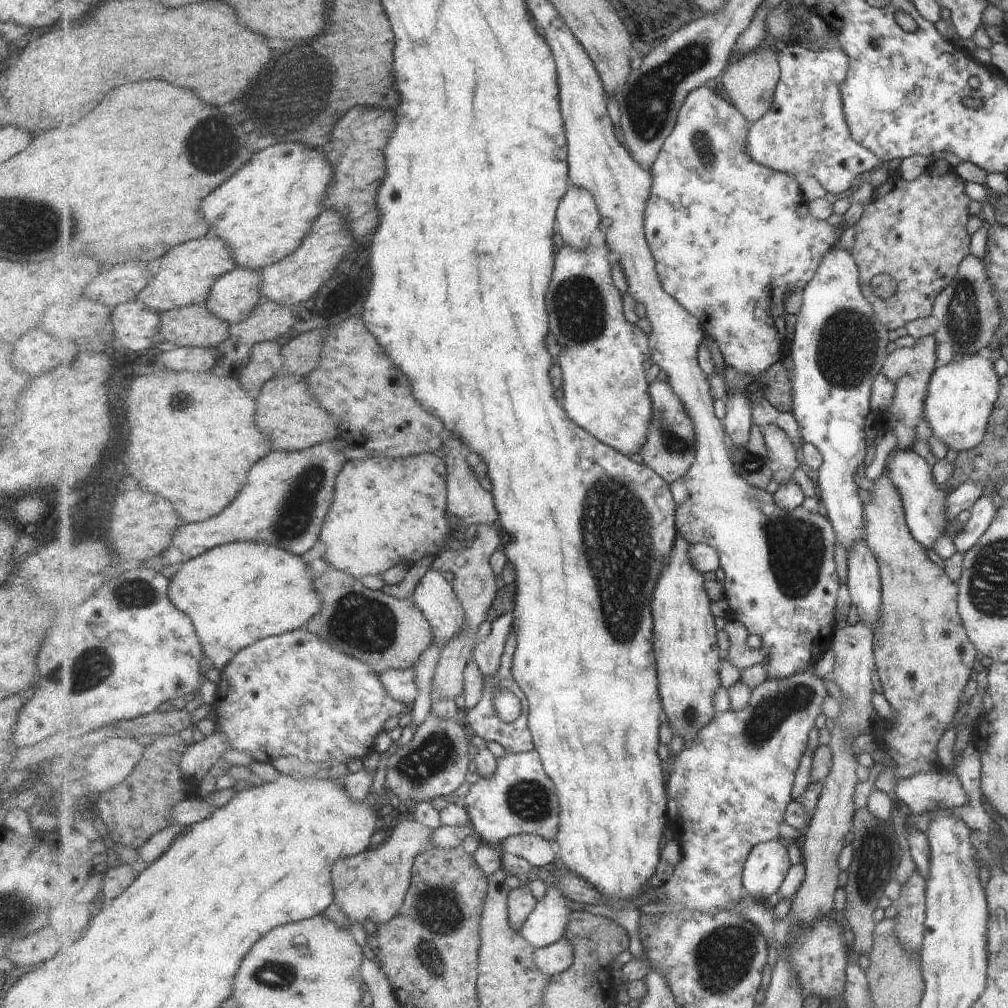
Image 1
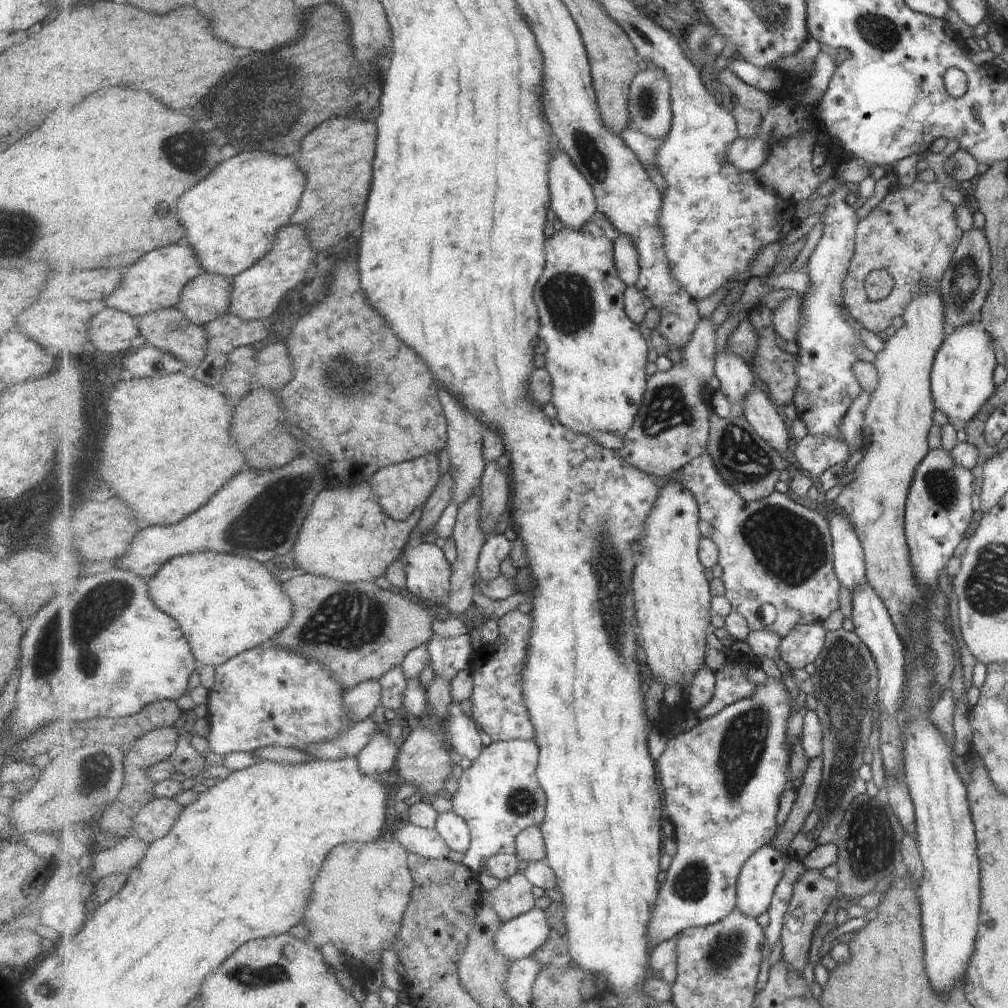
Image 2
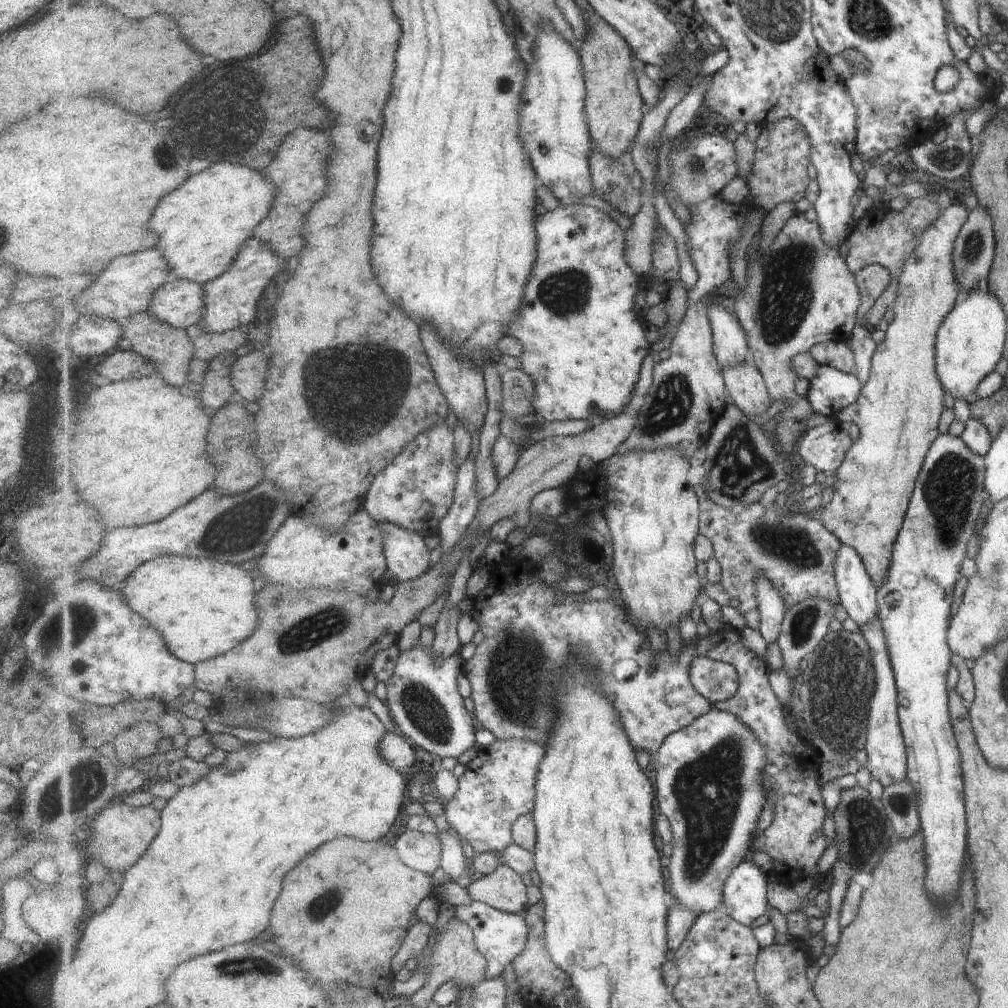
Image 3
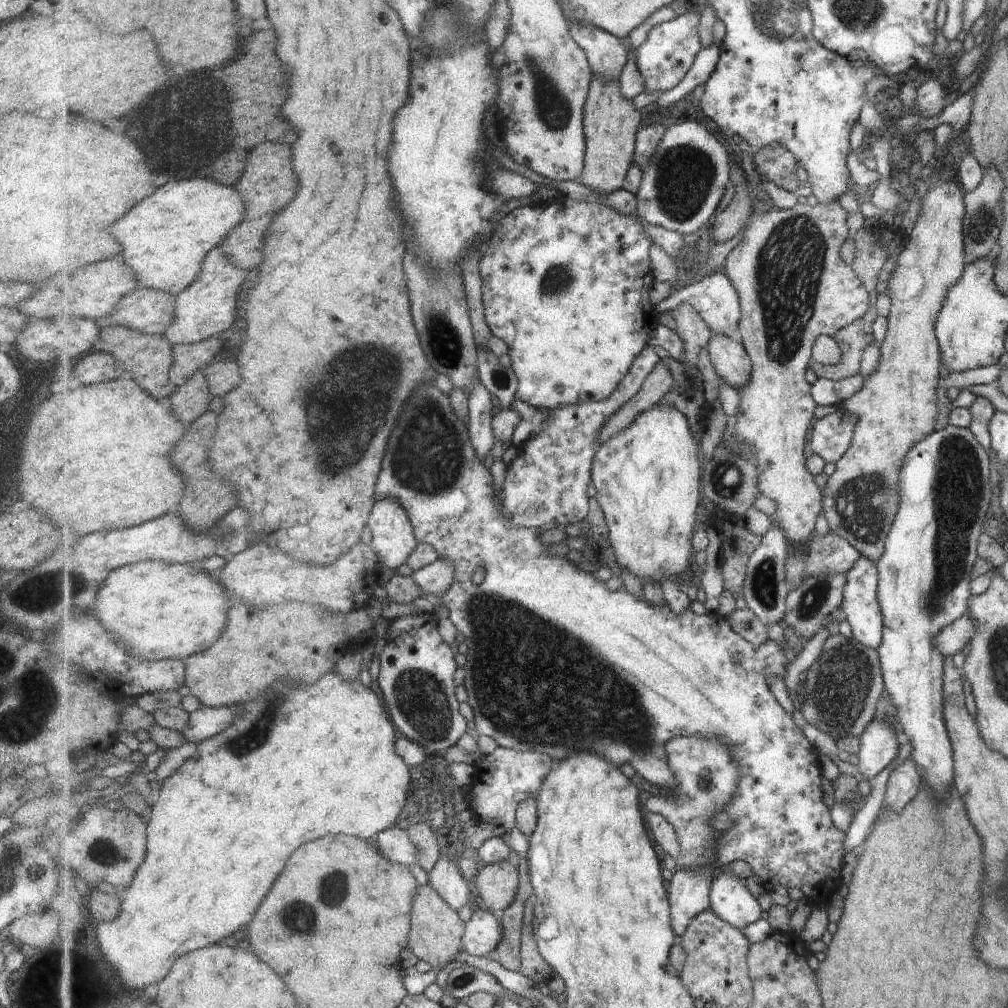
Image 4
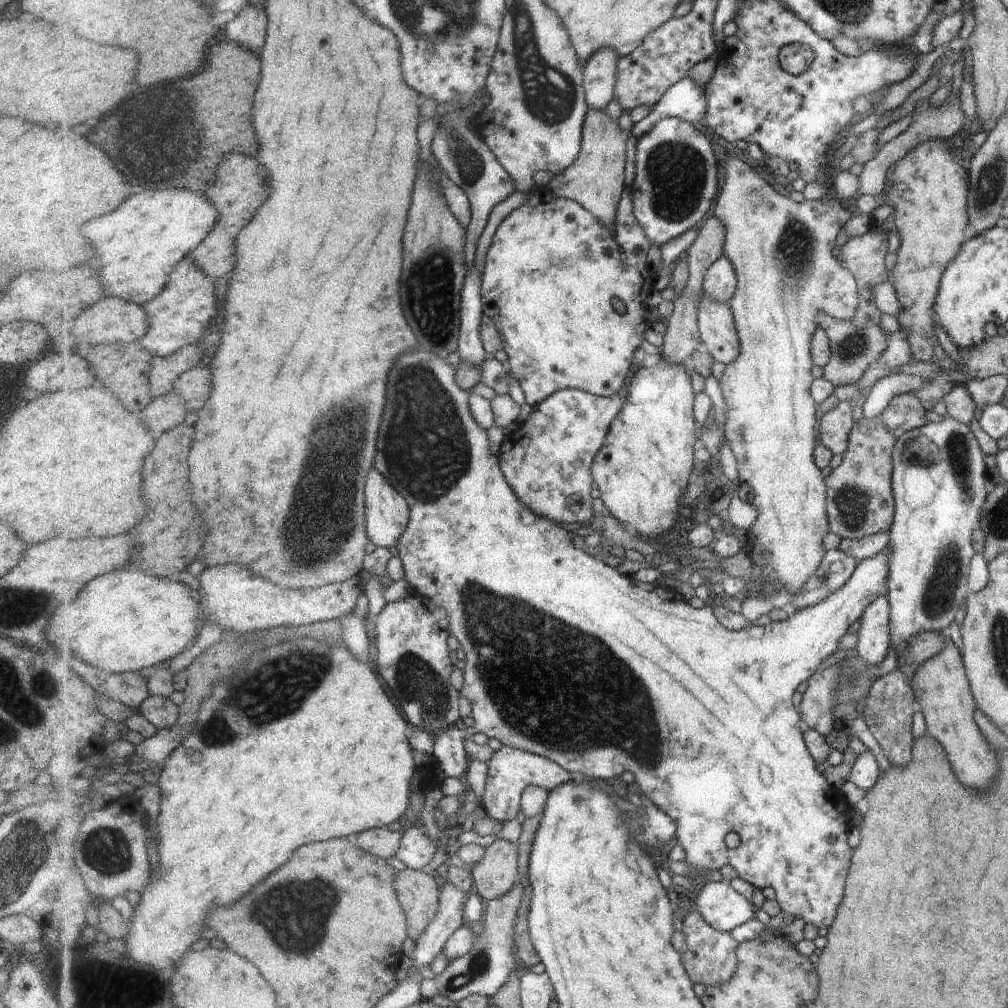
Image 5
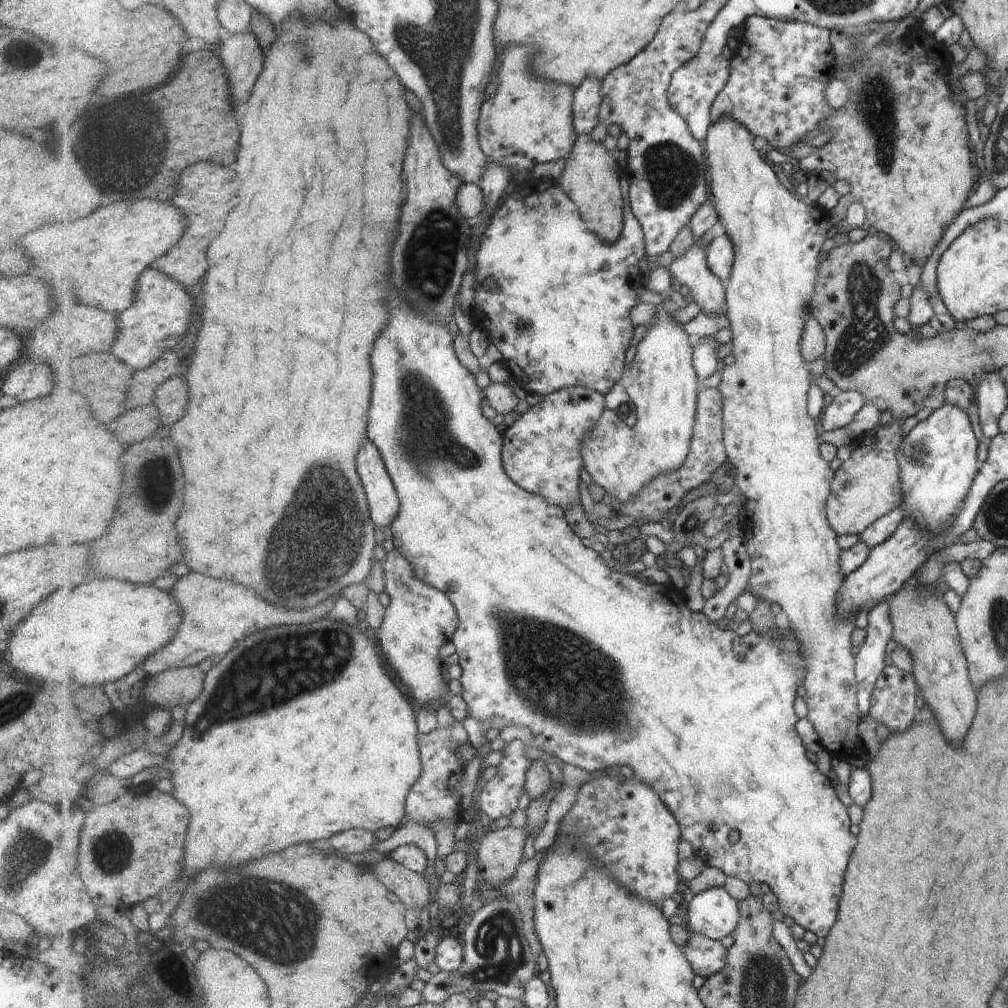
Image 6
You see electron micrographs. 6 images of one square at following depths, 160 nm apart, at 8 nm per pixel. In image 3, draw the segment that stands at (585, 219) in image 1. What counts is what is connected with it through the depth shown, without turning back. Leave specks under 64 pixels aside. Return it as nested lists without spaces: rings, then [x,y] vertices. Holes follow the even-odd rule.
[[[545,22],[542,25],[542,30],[540,31],[540,38],[538,39],[538,50],[536,55],[538,56],[538,62],[535,67],[529,67],[527,71],[527,80],[526,88],[524,89],[523,100],[525,104],[522,104],[520,111],[522,112],[522,120],[520,125],[522,126],[522,139],[526,144],[526,149],[530,154],[530,160],[534,166],[535,172],[538,174],[539,184],[544,184],[557,198],[559,203],[564,205],[579,205],[583,196],[589,196],[594,191],[594,186],[592,183],[592,174],[590,169],[590,128],[588,127],[588,116],[585,113],[586,108],[586,98],[587,98],[587,89],[586,89],[586,80],[583,78],[582,73],[582,60],[580,54],[578,53],[577,48],[572,44],[569,44],[568,41],[558,33],[551,25]]]

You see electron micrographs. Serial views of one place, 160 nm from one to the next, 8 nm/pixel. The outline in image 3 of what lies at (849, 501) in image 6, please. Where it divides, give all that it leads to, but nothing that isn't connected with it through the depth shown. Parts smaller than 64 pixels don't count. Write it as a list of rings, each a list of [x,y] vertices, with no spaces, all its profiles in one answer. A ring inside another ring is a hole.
[[[953,202],[940,212],[920,236],[898,277],[896,300],[892,306],[893,320],[887,325],[884,339],[875,345],[869,367],[868,380],[855,404],[849,404],[838,414],[843,424],[853,422],[859,430],[857,440],[851,443],[846,459],[836,471],[835,496],[822,510],[822,521],[843,543],[851,546],[866,567],[866,572],[878,589],[886,582],[892,546],[900,529],[911,491],[929,445],[938,435],[937,425],[942,411],[942,388],[934,371],[936,330],[944,316],[955,306],[958,284],[951,268],[953,239],[967,216],[964,205]]]

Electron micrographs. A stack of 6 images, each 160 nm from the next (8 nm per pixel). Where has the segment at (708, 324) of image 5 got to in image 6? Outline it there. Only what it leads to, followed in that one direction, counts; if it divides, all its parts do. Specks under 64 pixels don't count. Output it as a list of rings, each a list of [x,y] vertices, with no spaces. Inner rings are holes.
[[[702,238],[692,245],[687,254],[674,259],[670,268],[674,278],[691,289],[693,301],[705,315],[719,318],[726,315],[726,284],[711,272],[708,252]]]

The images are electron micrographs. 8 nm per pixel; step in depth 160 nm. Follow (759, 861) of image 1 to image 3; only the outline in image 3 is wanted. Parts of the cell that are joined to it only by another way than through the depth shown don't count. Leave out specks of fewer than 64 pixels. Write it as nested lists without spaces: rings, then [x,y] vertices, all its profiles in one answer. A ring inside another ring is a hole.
[[[745,860],[741,863],[727,879],[726,888],[724,889],[723,908],[741,924],[753,926],[755,920],[759,920],[763,914],[768,914],[769,898],[767,898],[767,877],[762,873],[761,867],[751,860]]]

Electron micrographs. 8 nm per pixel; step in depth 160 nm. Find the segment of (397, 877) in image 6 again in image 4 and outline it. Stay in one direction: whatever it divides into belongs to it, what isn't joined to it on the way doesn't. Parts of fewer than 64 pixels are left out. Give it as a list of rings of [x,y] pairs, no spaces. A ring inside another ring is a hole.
[[[425,884],[418,886],[412,912],[412,927],[408,948],[421,960],[428,962],[432,967],[442,968],[453,962],[459,951],[466,950],[463,937],[466,934],[466,923],[459,918],[459,914],[435,888]]]

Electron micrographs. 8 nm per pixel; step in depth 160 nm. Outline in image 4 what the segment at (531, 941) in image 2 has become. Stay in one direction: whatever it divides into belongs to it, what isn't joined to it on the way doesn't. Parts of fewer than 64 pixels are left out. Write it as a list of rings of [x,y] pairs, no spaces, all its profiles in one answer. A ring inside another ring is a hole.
[[[477,905],[466,922],[463,944],[466,952],[475,956],[489,956],[503,940],[504,928],[500,916],[488,912],[488,908]]]

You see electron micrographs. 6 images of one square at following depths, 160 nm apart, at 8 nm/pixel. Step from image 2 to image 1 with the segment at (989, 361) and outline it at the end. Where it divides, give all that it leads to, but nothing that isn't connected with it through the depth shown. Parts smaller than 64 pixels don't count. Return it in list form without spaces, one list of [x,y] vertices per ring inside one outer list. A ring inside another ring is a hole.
[[[987,354],[953,355],[950,362],[934,368],[930,374],[923,399],[923,420],[947,450],[957,453],[969,450],[982,441],[998,390],[998,377]]]

